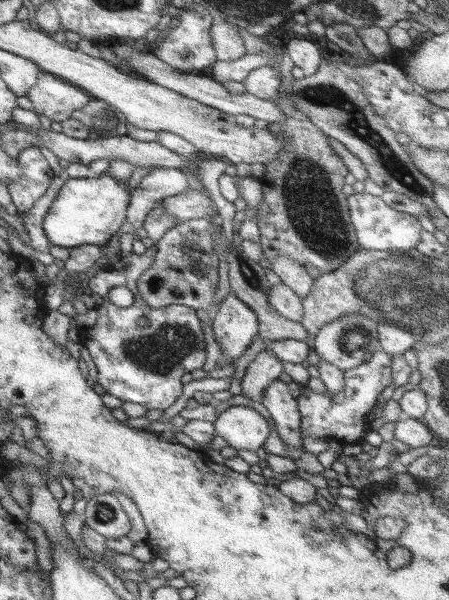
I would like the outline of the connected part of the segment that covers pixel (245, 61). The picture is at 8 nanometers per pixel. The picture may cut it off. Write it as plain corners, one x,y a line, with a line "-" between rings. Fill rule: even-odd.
244,54
242,58
238,60
230,60
230,62
222,62
222,60
216,60
212,66
210,66
210,80
224,86
224,82
236,82
236,84
242,84
242,80
248,76
248,72
256,70
256,68
262,68
266,66
270,60
270,56
248,56

